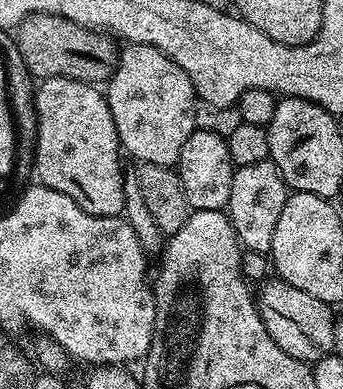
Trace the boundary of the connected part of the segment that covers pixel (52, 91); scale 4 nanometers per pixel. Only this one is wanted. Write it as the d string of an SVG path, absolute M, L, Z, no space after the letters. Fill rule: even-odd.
M53 76L37 84L37 113L39 138L37 139L37 166L35 176L51 190L67 194L87 214L96 216L121 216L125 211L125 172L121 168L123 149L111 118L106 93L100 87L84 84L71 78Z

